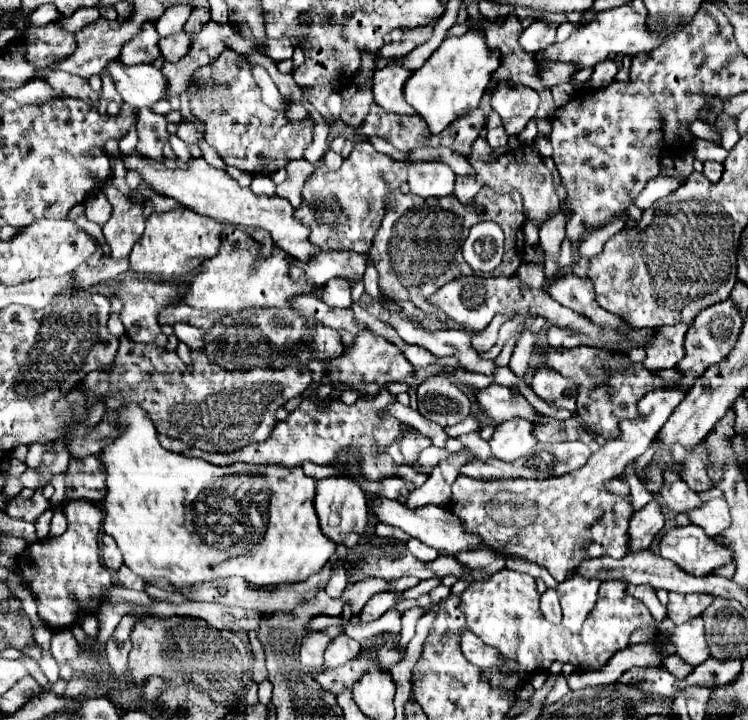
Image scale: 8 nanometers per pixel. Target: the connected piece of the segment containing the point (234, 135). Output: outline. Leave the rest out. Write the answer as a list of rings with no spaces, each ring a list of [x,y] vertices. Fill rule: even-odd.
[[[225,50],[217,62],[207,65],[207,114],[199,116],[199,120],[205,124],[205,142],[209,146],[215,146],[219,156],[225,164],[235,166],[249,174],[261,174],[269,176],[279,168],[285,168],[291,160],[303,158],[305,148],[313,142],[313,118],[305,120],[289,120],[285,116],[285,110],[271,110],[263,104],[261,90],[256,85],[253,77],[253,66],[244,59],[242,54],[235,50]]]

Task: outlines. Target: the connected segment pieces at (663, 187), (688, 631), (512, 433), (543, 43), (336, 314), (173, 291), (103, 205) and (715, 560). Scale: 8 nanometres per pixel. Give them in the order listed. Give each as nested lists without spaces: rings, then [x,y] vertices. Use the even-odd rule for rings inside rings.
[[[657,176],[655,180],[649,180],[647,186],[643,188],[643,192],[635,198],[635,206],[645,210],[649,208],[655,200],[669,196],[673,190],[679,188],[679,178],[671,178],[671,176]]]
[[[697,616],[695,620],[677,624],[673,632],[673,644],[677,646],[677,656],[691,666],[707,660],[709,652],[703,638],[703,618]]]
[[[507,420],[495,426],[495,434],[489,440],[493,458],[503,462],[515,462],[517,458],[529,454],[537,440],[531,436],[531,422],[527,420]]]
[[[535,20],[529,28],[523,30],[523,34],[519,36],[519,44],[529,50],[529,52],[539,52],[539,48],[547,48],[547,44],[555,42],[555,30],[557,24],[553,24],[553,28],[541,20]]]
[[[323,304],[323,308],[319,308],[315,312],[315,318],[319,322],[323,322],[323,326],[329,326],[329,328],[335,328],[335,330],[347,330],[351,334],[368,330],[365,324],[355,322],[353,312],[349,308],[347,310],[339,310],[339,308],[329,308],[327,304]]]
[[[123,278],[117,284],[115,294],[123,300],[123,310],[121,310],[121,322],[127,330],[127,336],[135,342],[145,342],[145,344],[155,344],[165,348],[165,334],[161,332],[161,326],[157,322],[157,314],[165,304],[171,304],[179,300],[179,292],[183,292],[183,284],[159,284],[153,280],[137,280],[137,278]]]
[[[95,190],[91,192],[91,196],[87,196],[87,200],[83,202],[85,204],[85,214],[91,222],[97,222],[97,224],[105,224],[111,216],[111,204],[107,202],[103,190]]]
[[[697,524],[669,530],[659,542],[659,554],[693,576],[705,576],[731,562],[727,546],[719,546]]]

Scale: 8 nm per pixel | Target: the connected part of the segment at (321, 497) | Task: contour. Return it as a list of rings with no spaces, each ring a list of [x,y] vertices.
[[[325,478],[317,482],[317,496],[315,496],[315,510],[319,516],[321,532],[335,542],[337,546],[353,548],[367,532],[369,526],[369,512],[367,512],[367,496],[365,492],[343,478]]]

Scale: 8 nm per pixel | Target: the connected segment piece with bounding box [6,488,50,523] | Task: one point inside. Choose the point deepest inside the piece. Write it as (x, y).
(28, 509)

